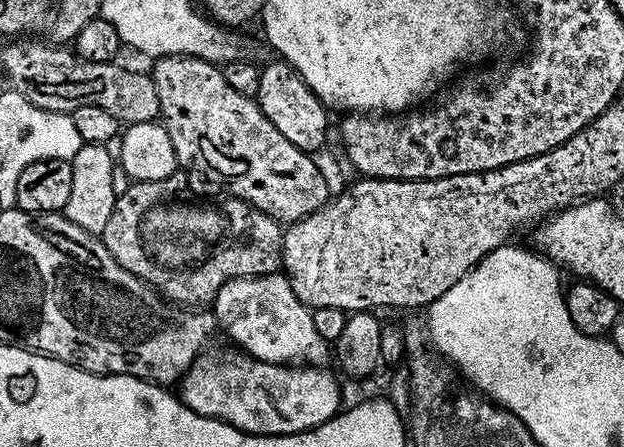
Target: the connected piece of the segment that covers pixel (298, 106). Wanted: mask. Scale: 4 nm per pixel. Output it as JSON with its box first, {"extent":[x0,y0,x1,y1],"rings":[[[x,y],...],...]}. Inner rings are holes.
{"extent":[258,60,329,156],"rings":[[[276,60],[273,66],[264,70],[260,78],[260,94],[258,93],[260,110],[274,124],[294,148],[313,156],[319,155],[319,150],[328,142],[328,117],[329,111],[323,102],[316,97],[303,78],[283,60]]]}

